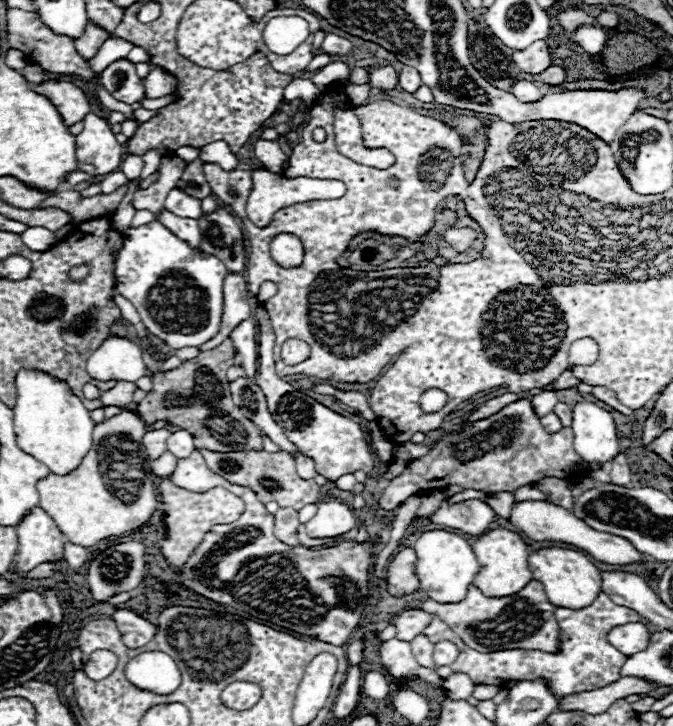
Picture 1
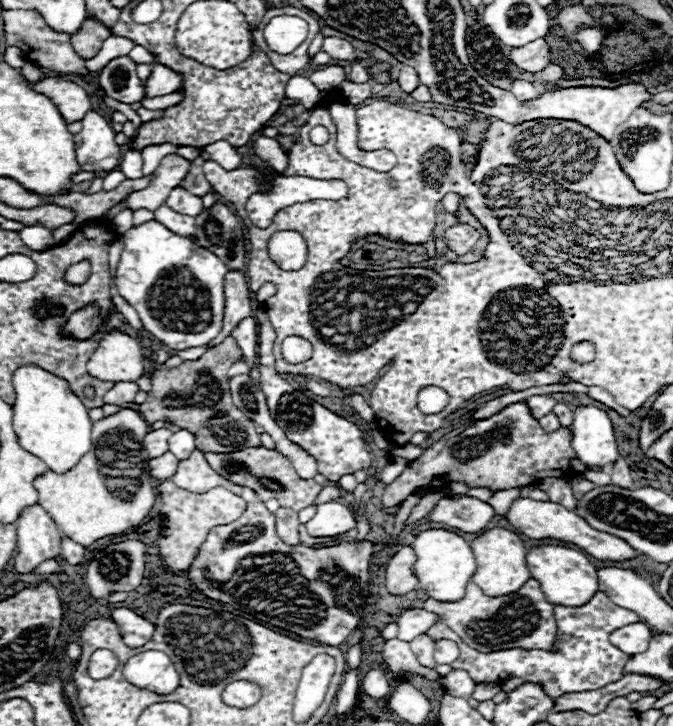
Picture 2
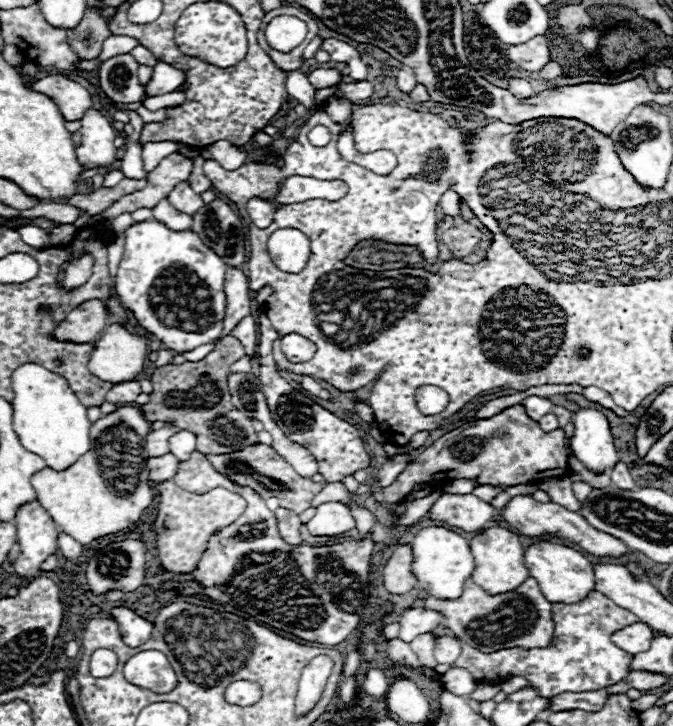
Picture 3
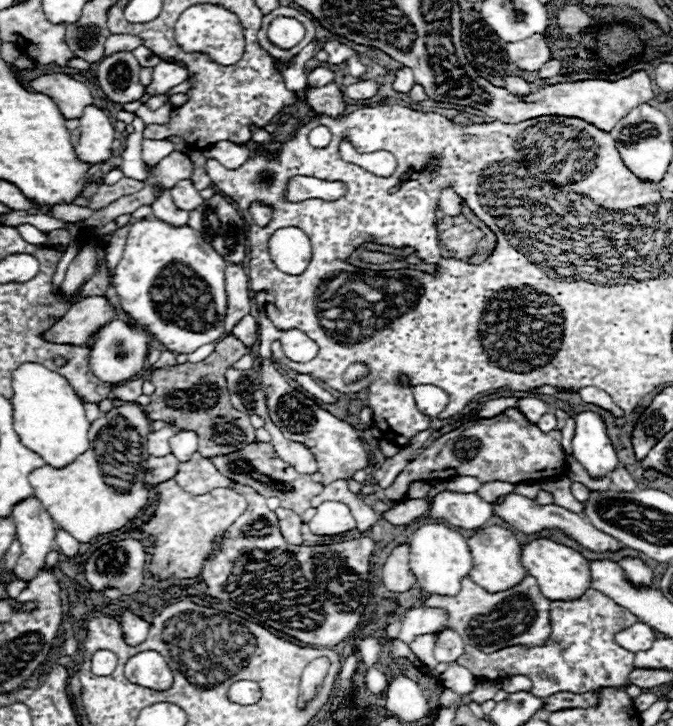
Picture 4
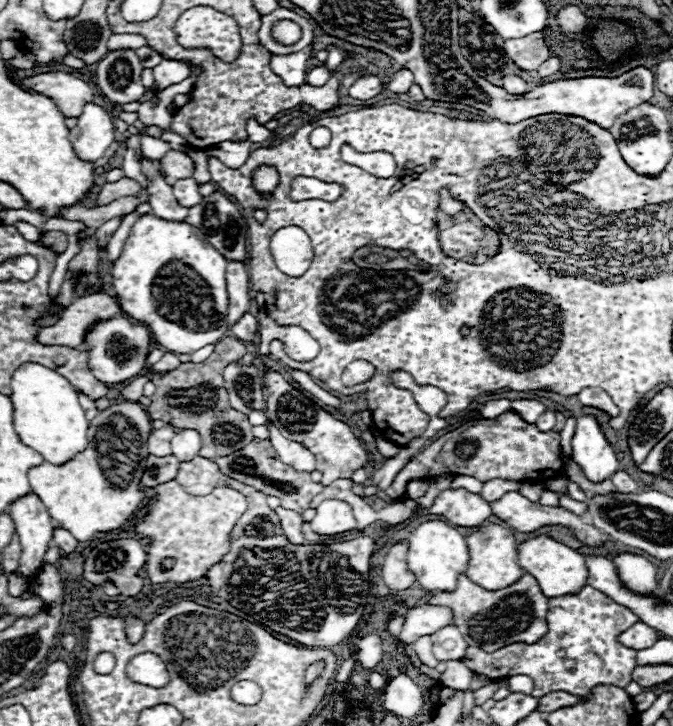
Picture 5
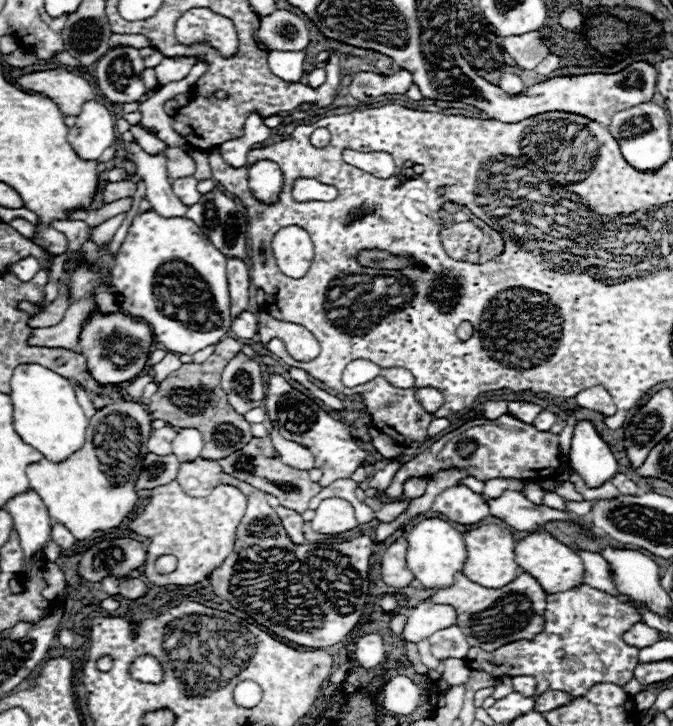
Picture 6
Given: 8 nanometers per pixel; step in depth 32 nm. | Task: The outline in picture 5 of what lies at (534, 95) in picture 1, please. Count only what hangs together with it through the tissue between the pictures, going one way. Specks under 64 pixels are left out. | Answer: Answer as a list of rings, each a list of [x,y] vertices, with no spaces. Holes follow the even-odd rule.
[[[506,76],[502,88],[506,92],[512,92],[512,94],[526,94],[530,90],[530,86],[520,76]]]

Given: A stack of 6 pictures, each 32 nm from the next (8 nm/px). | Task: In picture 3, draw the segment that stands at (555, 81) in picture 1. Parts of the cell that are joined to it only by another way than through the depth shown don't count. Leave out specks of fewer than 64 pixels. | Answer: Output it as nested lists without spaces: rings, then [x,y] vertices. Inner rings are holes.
[[[548,62],[542,70],[540,70],[540,78],[544,80],[554,80],[562,76],[562,68],[558,66],[558,62]]]

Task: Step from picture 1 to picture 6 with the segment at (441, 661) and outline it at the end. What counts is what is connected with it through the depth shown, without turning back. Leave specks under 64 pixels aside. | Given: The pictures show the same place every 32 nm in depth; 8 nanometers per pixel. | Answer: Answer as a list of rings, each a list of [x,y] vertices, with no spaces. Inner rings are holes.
[[[450,626],[450,628],[444,628],[436,634],[432,634],[430,644],[432,644],[432,654],[438,660],[444,660],[444,658],[460,658],[462,660],[470,648],[466,642],[466,636],[460,632],[458,626]]]

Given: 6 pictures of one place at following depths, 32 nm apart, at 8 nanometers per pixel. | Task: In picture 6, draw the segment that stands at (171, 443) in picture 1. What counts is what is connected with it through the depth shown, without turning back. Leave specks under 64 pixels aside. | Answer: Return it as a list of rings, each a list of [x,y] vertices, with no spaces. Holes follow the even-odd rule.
[[[182,428],[172,440],[172,454],[178,456],[180,462],[188,462],[200,456],[204,442],[196,428]]]

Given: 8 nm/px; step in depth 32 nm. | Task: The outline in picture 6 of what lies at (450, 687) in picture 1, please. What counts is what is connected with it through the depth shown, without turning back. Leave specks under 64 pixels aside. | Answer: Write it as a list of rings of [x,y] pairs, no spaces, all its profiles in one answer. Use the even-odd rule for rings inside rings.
[[[448,658],[444,660],[446,670],[442,674],[442,680],[448,686],[466,686],[470,680],[470,668],[464,664],[464,660],[458,658]]]

